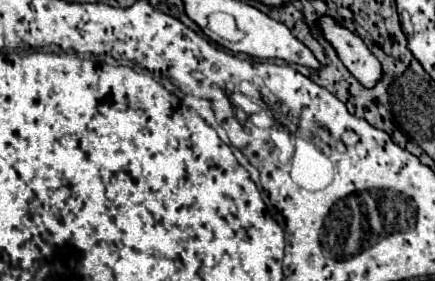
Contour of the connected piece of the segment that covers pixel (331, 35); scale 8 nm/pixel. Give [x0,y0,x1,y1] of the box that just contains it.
[320,17,382,87]

